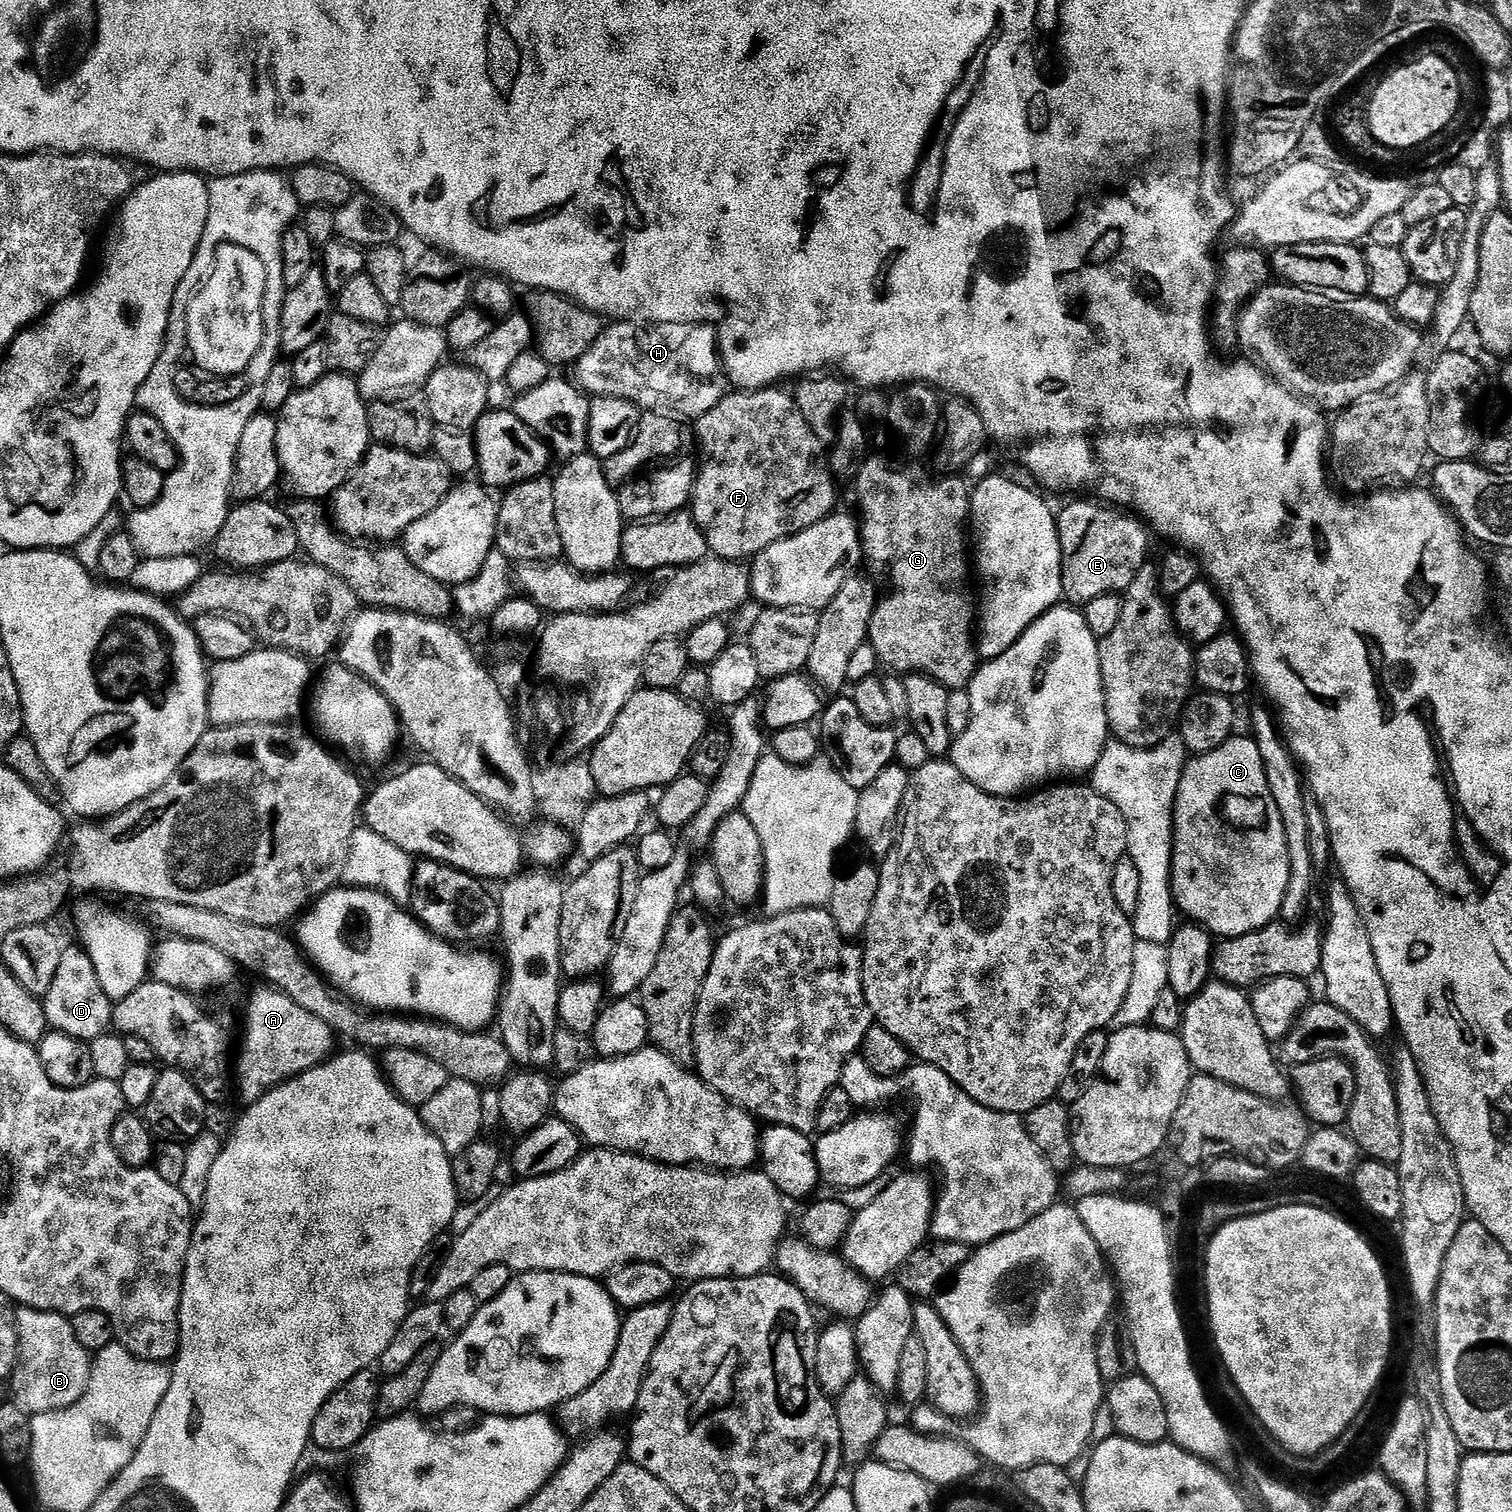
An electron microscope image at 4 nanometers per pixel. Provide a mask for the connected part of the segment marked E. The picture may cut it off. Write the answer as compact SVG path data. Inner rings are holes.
M1080 498L1077 504L1068 504L1058 512L1058 524L1061 529L1068 527L1088 529L1080 541L1072 540L1063 545L1064 569L1062 570L1063 599L1072 606L1085 606L1102 594L1111 592L1122 594L1138 578L1148 556L1149 529L1143 520L1135 514L1129 514L1116 506L1103 503L1087 504Z

